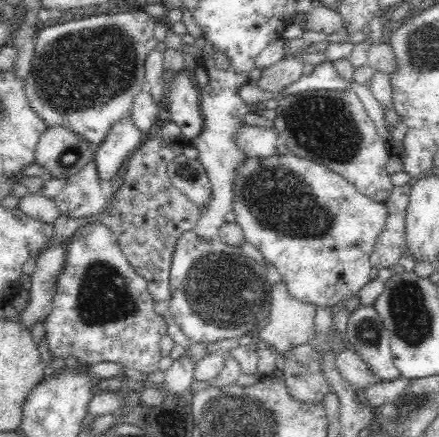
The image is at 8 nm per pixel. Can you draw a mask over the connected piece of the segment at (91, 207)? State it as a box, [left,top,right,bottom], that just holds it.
[24,161,110,217]

